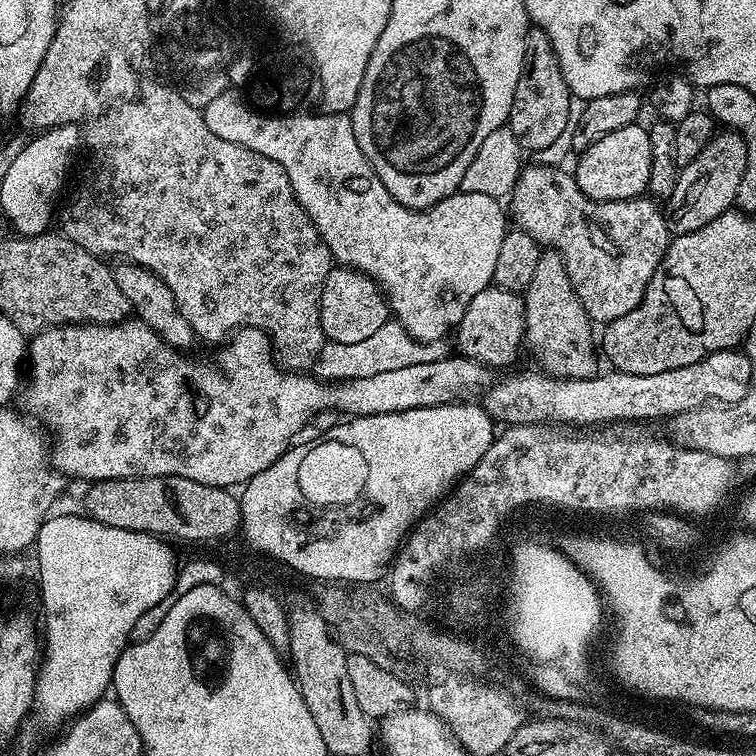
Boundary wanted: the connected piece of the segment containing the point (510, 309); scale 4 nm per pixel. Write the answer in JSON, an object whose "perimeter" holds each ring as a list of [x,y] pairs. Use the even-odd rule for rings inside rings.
{"perimeter":[[[490,286],[482,294],[474,294],[455,329],[454,337],[460,343],[459,351],[471,360],[497,370],[508,364],[522,348],[524,340],[524,297],[519,292]]]}

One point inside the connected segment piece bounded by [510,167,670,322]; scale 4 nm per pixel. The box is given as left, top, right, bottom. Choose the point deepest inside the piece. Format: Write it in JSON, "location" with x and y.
{"location":[610,248]}

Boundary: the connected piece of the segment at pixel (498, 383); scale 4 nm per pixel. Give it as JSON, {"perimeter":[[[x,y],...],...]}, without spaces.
{"perimeter":[[[727,348],[721,352],[710,354],[690,366],[682,366],[678,370],[662,370],[662,374],[626,374],[615,370],[601,371],[584,380],[570,378],[562,380],[555,376],[536,372],[520,372],[517,376],[508,376],[505,380],[497,379],[492,387],[482,396],[482,407],[493,421],[501,425],[513,424],[612,424],[615,420],[624,422],[640,422],[636,420],[664,420],[675,418],[692,408],[703,408],[708,405],[733,404],[742,398],[753,387],[752,368],[754,362],[749,359],[747,351]]]}

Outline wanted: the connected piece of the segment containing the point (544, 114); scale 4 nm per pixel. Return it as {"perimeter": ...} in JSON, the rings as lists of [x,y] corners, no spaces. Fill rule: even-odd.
{"perimeter":[[[529,27],[522,62],[522,78],[518,78],[518,90],[514,90],[514,102],[510,106],[506,127],[514,134],[514,138],[518,138],[521,149],[544,152],[559,142],[564,131],[564,135],[569,131],[570,121],[574,116],[572,104],[574,105],[574,97],[566,86],[566,78],[562,78],[558,54],[554,54],[550,38],[541,28]]]}

